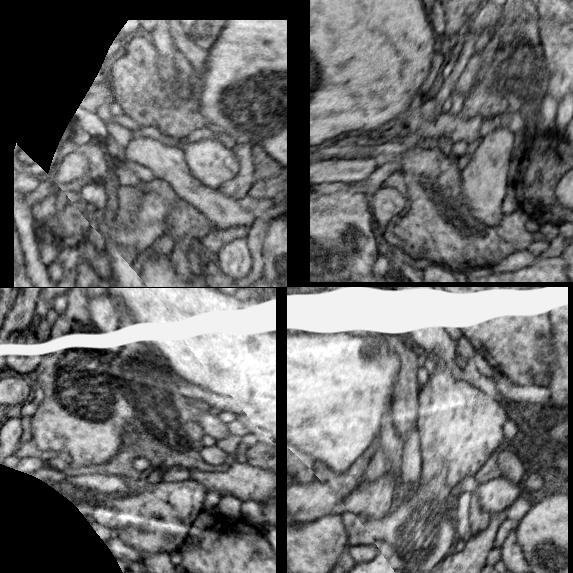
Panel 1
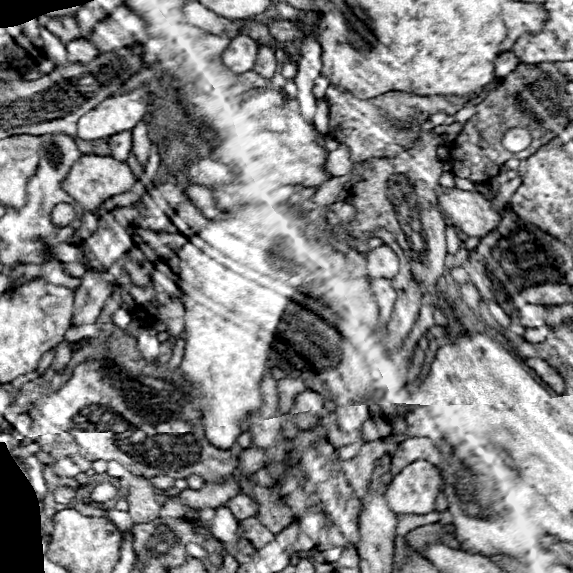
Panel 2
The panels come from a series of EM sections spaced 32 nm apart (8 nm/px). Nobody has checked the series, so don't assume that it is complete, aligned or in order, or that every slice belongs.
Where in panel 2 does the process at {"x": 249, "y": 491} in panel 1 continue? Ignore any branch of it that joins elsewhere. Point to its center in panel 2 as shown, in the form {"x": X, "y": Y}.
{"x": 95, "y": 288}

